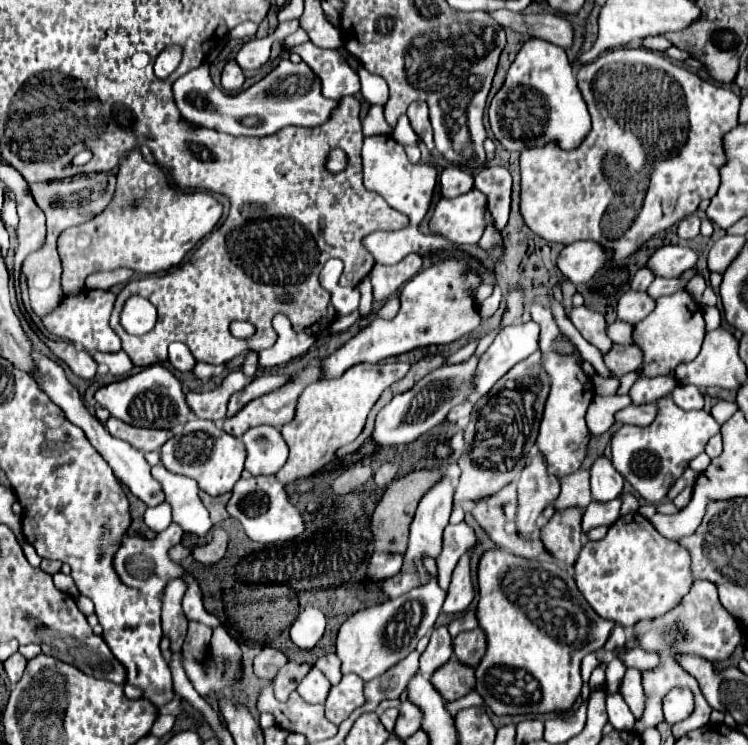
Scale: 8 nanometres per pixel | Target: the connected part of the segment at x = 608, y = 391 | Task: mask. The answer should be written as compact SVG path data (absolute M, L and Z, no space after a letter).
M598 375L592 377L594 383L596 383L596 393L598 395L614 395L616 393L616 387L618 387L618 379L600 379Z

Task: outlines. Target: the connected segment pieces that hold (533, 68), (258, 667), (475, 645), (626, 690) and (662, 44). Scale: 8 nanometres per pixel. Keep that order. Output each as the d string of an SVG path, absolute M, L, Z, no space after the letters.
M536 37L528 39L518 51L504 87L488 107L488 117L494 137L508 151L536 147L536 143L544 143L544 139L556 139L560 147L576 147L576 143L584 141L590 127L590 115L576 87L566 51Z
M264 647L264 649L256 655L256 659L254 659L254 673L256 673L258 677L270 681L270 679L276 677L278 669L280 669L286 661L288 661L286 655L280 653L278 649Z
M476 627L472 631L462 631L454 637L454 657L470 667L476 667L486 653L486 633Z
M628 669L626 671L626 677L624 677L622 687L620 687L620 695L628 703L634 717L640 719L642 713L644 713L644 703L646 703L644 687L642 687L642 671L638 671L638 669Z
M652 37L652 39L644 39L644 47L652 51L666 51L672 47L672 43L666 37Z

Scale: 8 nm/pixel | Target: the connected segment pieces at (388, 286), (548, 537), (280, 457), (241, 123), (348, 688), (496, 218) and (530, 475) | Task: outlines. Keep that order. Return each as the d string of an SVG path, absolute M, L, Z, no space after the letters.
M406 255L400 263L392 266L375 264L370 272L370 279L374 285L374 297L378 301L384 301L390 295L398 293L398 289L420 271L420 265L422 261L418 255Z
M564 509L554 513L554 517L540 529L540 539L550 557L566 563L568 569L574 567L582 549L580 519L580 509Z
M252 427L242 435L242 441L248 449L246 469L256 475L276 475L286 459L288 445L282 439L282 433L274 427Z
M282 59L274 67L274 71L270 71L262 81L240 93L220 91L212 83L208 61L204 61L198 69L192 69L190 73L176 79L172 85L176 107L180 109L182 117L188 123L230 135L250 135L250 137L274 135L288 125L318 127L326 123L332 111L340 105L340 101L326 99L320 87L322 83L318 75L304 61L292 63L290 59Z
M344 675L338 685L330 689L326 699L326 717L334 725L340 725L350 713L366 703L364 681L358 675Z
M488 167L482 169L474 177L474 187L480 189L488 197L488 209L492 215L492 225L496 231L502 231L508 223L510 215L510 189L512 177L504 167Z
M542 455L532 459L518 481L518 513L516 531L520 537L530 537L538 527L536 521L542 511L560 495L560 479L552 479L544 467Z

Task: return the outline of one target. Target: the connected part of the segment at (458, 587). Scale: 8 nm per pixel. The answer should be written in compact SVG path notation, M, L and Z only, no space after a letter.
M470 547L458 561L454 573L452 573L452 583L444 601L444 611L446 613L462 613L468 609L468 605L474 599L474 585L472 585L472 573L470 573L470 559L472 559L474 547Z

